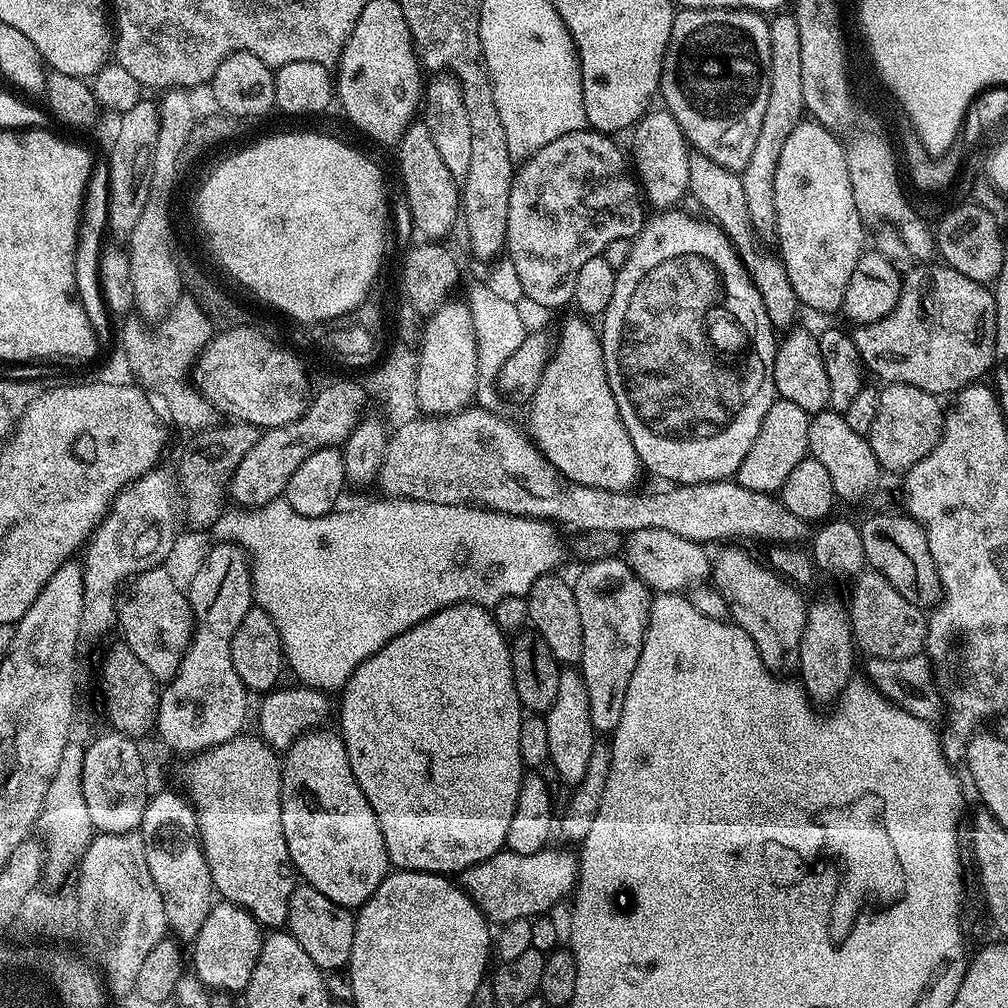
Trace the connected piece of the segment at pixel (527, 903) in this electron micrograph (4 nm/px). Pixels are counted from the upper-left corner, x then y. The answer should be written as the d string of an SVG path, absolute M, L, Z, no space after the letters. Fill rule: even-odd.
M549 846L534 854L501 850L474 866L463 869L458 880L464 892L493 925L527 920L551 913L563 896L571 897L578 884L580 857L568 848Z

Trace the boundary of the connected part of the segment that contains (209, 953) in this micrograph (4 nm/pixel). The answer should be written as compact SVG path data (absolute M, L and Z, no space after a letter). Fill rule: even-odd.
M227 902L219 903L209 907L206 922L202 922L202 930L198 930L191 945L190 968L205 989L216 994L240 994L248 987L250 974L254 974L254 966L258 962L262 926L245 908Z

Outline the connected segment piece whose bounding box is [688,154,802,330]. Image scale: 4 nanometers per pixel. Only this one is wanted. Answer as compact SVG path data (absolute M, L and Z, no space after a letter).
M692 154L689 158L690 178L689 193L691 199L696 199L704 207L705 217L710 218L711 223L728 235L736 253L740 255L740 261L752 279L752 285L758 290L762 298L762 306L766 306L766 314L770 318L773 329L791 329L796 323L796 311L801 311L800 299L794 292L794 286L790 286L790 278L786 274L784 261L775 251L763 252L760 249L761 233L750 220L750 209L746 206L746 193L742 190L742 182L739 175L718 166L716 162L710 162L705 156Z

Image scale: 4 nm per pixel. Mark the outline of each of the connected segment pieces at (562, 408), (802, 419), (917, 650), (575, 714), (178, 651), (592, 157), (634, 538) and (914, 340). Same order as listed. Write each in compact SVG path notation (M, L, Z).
M575 319L555 349L538 390L530 397L531 435L544 457L567 480L595 488L628 490L635 485L632 483L642 472L642 465L610 390L599 331L591 328L587 319Z
M777 398L770 410L766 410L766 418L762 418L762 426L758 430L758 438L754 438L754 446L750 446L750 454L742 458L742 466L734 477L736 483L746 486L746 490L779 493L786 478L790 478L790 470L809 455L809 438L810 414L802 410L802 406L794 406L794 402Z
M865 570L855 577L856 589L852 592L850 619L855 643L865 648L868 656L887 660L905 660L919 656L925 651L924 643L928 633L925 609L914 602L906 602L880 572Z
M561 671L558 678L558 698L546 713L546 734L550 734L550 768L568 786L579 786L586 778L586 766L590 766L590 754L598 747L598 734L590 722L590 694L586 694L586 682L579 671Z
M167 567L151 568L133 576L118 604L118 628L124 631L123 643L138 654L138 665L147 675L155 676L157 681L167 682L175 676L188 644L192 640L192 607L188 604L187 595L176 585L176 580L167 572Z
M595 130L562 134L550 146L542 146L538 154L519 165L512 178L506 256L512 259L520 288L540 308L560 308L573 303L578 272L590 258L604 255L610 242L632 240L639 236L646 223L642 189L620 148L611 135Z
M647 528L626 536L626 559L641 582L656 594L684 594L711 577L714 564L703 543L670 534L670 530Z
M924 262L921 263L909 276L903 277L900 285L900 297L896 303L896 308L890 314L886 314L880 320L875 320L869 324L858 324L850 332L854 346L858 346L858 354L862 358L865 369L876 376L881 376L881 381L894 384L909 384L918 386L918 390L931 392L937 398L944 398L944 395L955 394L968 384L975 384L985 379L984 375L989 375L996 359L996 297L991 287L974 282L966 278L966 274L958 274L958 270L949 268L943 262Z

